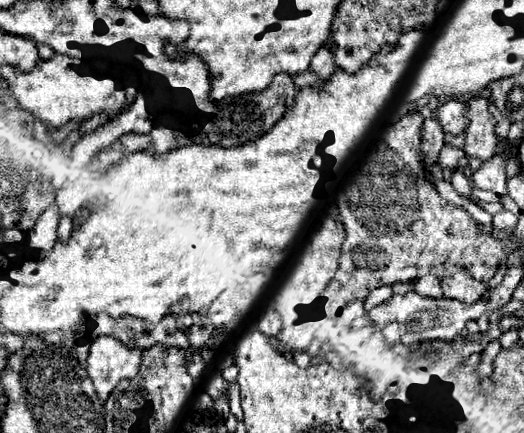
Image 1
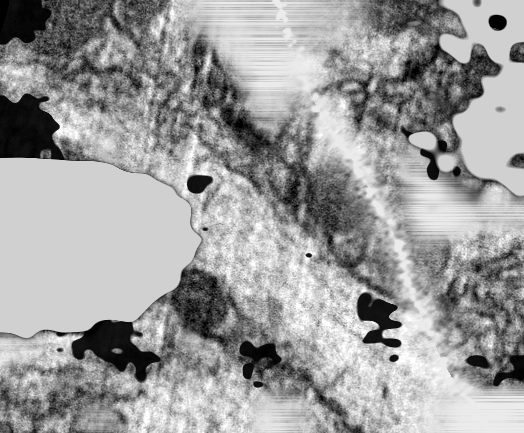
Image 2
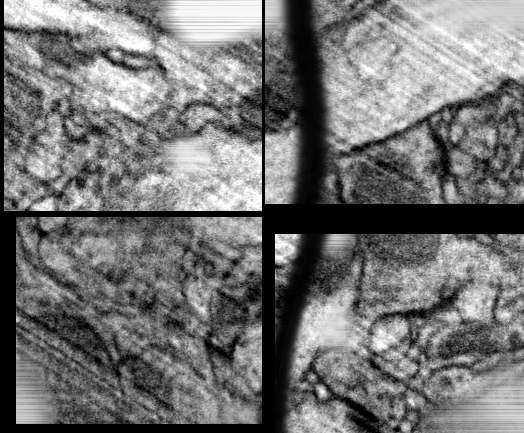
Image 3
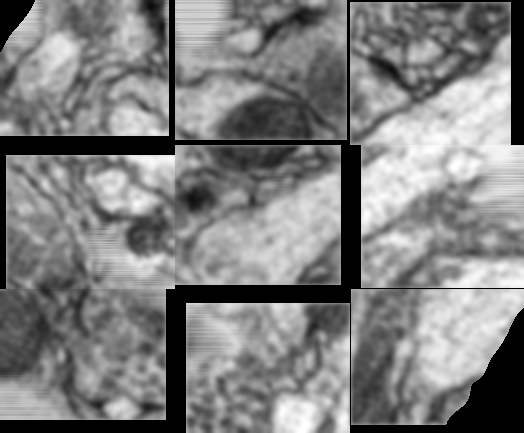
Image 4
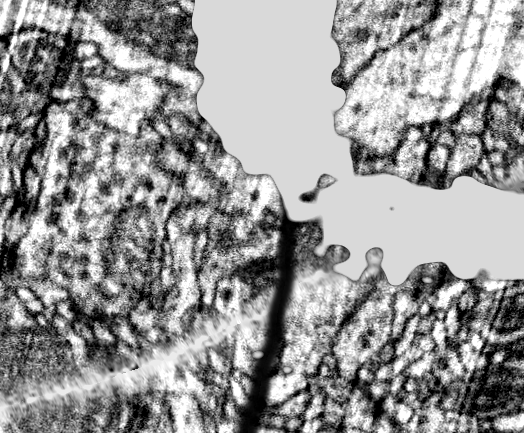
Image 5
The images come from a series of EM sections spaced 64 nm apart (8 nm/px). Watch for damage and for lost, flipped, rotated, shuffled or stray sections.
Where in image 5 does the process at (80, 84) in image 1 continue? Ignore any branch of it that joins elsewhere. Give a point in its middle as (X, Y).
(122, 105)

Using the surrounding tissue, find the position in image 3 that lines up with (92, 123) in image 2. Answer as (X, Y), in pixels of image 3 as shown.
(116, 257)

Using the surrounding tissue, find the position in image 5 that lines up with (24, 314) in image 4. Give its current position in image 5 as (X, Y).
(56, 361)

